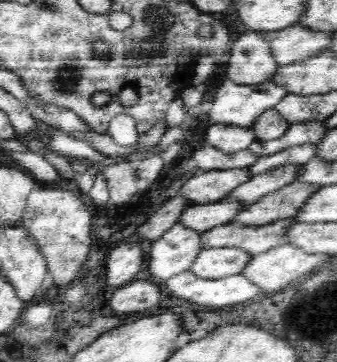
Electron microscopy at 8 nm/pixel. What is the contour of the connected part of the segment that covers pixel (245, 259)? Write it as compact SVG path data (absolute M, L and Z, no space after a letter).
M213 247L198 253L190 270L204 279L218 279L229 275L240 274L251 259L252 253L238 247Z

